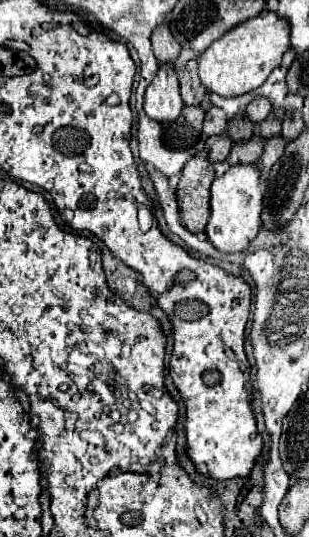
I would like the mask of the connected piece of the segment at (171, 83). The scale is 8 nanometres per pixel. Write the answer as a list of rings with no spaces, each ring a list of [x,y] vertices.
[[[160,66],[156,78],[146,88],[144,110],[156,122],[172,122],[182,112],[182,98],[178,90],[178,78],[172,66]]]

